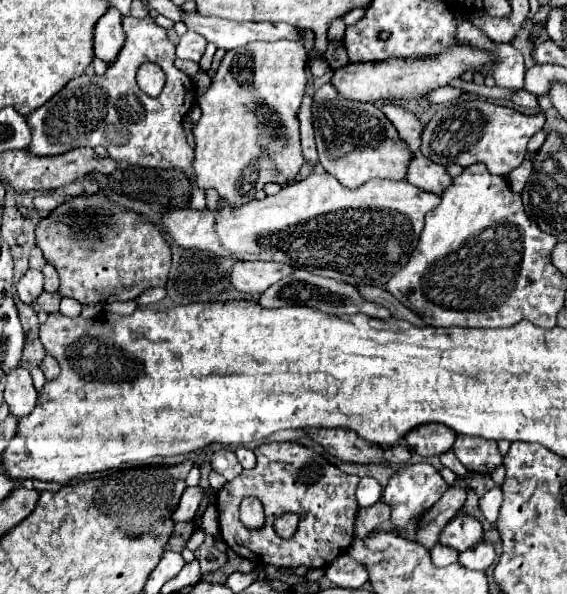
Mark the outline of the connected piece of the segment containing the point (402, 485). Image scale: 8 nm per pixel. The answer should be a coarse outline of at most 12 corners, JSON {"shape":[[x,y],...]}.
{"shape":[[406,464],[384,488],[392,524],[416,541],[410,518],[446,490],[432,464]]}

